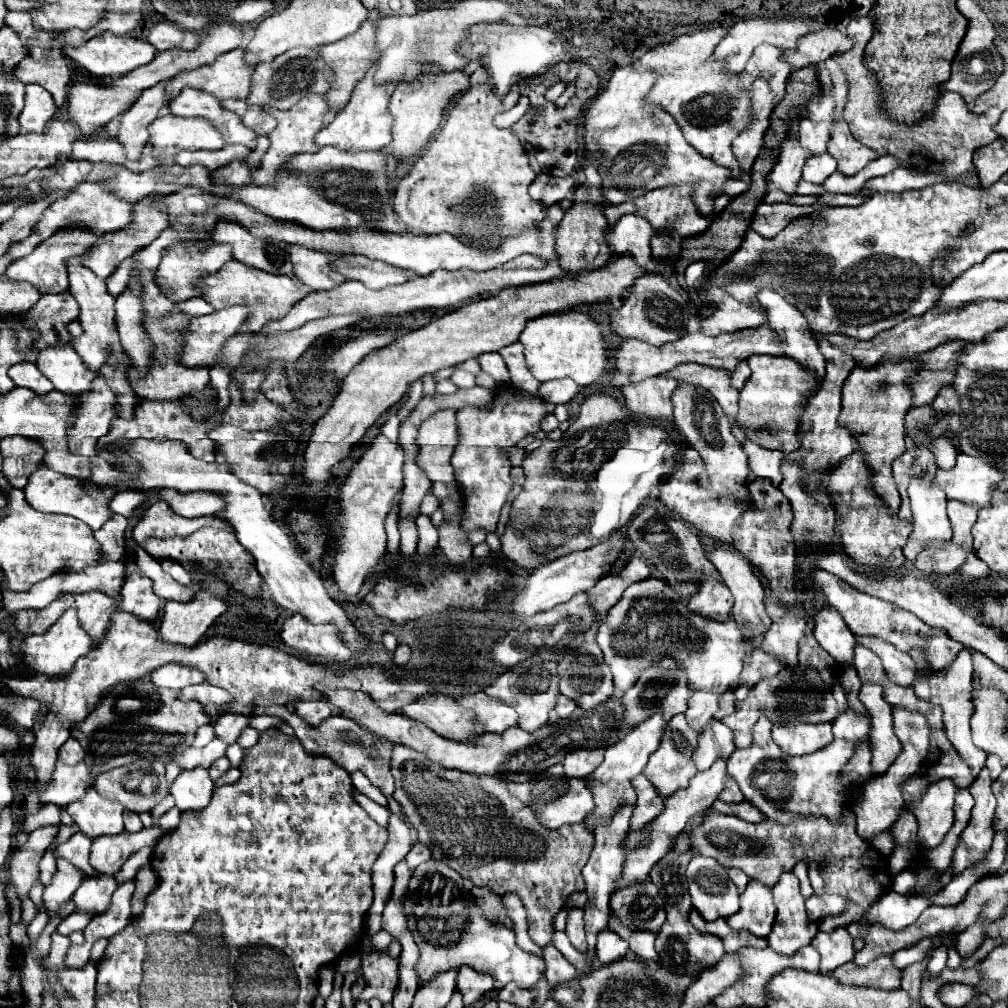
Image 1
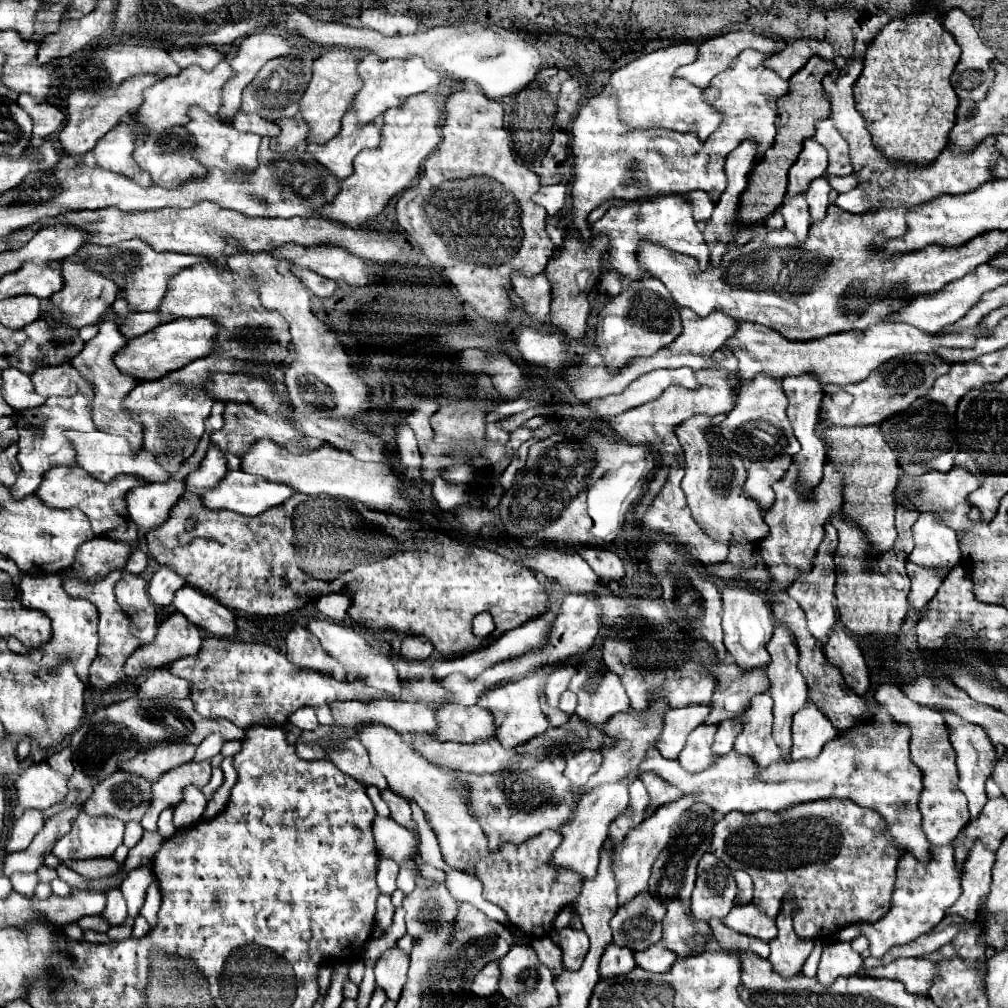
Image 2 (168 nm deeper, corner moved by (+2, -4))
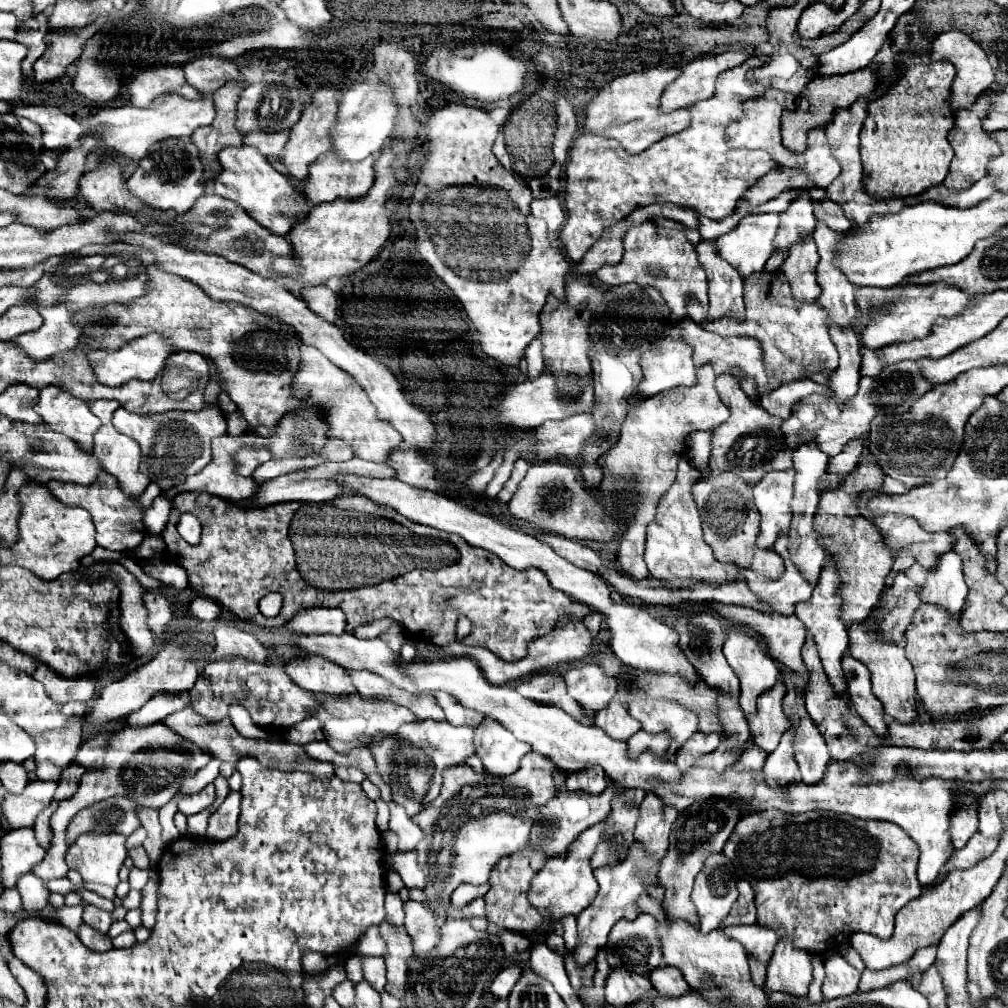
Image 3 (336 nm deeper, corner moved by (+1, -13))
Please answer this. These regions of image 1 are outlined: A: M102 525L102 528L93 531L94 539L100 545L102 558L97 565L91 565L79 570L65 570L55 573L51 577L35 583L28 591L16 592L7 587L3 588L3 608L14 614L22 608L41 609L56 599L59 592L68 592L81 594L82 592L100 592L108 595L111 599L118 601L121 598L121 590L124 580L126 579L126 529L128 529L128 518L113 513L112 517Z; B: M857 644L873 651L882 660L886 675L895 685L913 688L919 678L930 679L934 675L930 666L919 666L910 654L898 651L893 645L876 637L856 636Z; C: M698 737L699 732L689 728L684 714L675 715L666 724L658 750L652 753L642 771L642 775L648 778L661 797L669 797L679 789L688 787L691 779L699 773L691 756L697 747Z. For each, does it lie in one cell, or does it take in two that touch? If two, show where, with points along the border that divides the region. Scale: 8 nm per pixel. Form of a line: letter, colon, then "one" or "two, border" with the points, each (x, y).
A: one
B: one
C: one

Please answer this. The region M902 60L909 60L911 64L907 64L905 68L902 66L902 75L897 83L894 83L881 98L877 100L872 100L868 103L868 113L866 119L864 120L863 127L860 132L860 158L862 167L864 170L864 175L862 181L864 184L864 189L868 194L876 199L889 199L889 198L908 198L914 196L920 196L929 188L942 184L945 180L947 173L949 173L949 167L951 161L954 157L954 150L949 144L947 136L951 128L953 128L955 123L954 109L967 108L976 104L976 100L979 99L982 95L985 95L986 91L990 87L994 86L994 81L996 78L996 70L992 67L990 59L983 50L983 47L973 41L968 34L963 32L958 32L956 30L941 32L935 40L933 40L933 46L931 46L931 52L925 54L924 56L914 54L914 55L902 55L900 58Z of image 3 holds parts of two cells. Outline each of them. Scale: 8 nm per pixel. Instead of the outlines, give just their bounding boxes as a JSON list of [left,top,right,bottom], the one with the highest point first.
[[930,30,996,109],[860,53,955,199]]

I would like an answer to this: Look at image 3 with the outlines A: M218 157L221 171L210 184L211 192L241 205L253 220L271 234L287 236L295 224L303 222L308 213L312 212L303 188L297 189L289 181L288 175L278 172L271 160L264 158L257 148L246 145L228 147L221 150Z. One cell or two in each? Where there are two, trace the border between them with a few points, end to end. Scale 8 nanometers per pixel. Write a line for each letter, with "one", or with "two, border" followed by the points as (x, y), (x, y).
A: one

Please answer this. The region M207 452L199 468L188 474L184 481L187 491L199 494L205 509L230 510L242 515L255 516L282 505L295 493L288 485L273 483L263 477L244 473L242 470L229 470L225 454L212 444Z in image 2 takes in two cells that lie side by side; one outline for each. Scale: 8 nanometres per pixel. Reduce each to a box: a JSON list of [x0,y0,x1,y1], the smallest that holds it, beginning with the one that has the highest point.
[[185,444,229,494],[199,470,295,516]]

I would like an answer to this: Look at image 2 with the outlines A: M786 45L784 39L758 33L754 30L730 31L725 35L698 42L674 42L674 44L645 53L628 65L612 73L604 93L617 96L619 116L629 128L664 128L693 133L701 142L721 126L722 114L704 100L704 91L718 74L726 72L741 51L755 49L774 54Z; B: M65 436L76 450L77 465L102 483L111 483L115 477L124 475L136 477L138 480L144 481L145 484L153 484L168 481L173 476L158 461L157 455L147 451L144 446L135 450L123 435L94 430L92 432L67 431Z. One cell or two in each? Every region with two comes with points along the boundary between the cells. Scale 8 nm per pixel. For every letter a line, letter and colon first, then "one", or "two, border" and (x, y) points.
A: two, border (699, 43), (695, 59), (681, 65), (674, 73), (703, 91)
B: one

